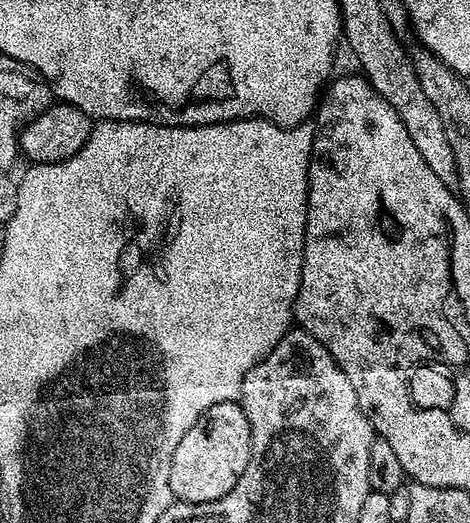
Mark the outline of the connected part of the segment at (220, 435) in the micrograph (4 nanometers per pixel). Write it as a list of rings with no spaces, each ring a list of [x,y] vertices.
[[[239,401],[219,402],[214,408],[206,408],[206,412],[182,436],[178,448],[174,448],[174,456],[170,460],[170,492],[178,502],[202,504],[213,502],[234,484],[246,472],[246,464],[250,464],[252,455],[252,437],[250,436],[250,420],[246,420],[246,412]]]

